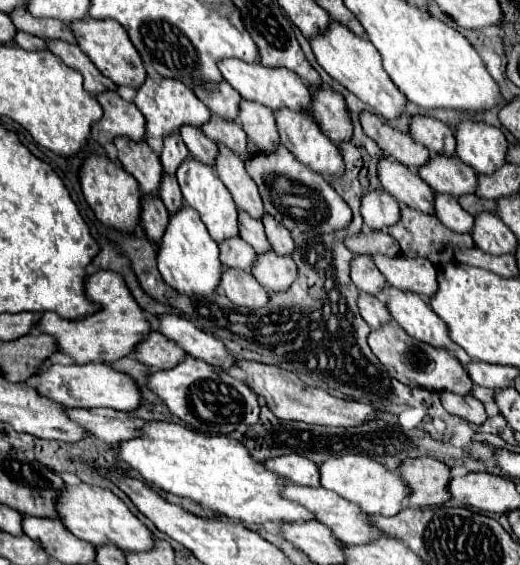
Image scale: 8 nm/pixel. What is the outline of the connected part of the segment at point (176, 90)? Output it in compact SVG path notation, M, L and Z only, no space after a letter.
M147 76L147 80L137 90L135 106L145 116L145 132L147 132L145 136L147 138L153 138L153 136L163 138L171 134L173 130L179 130L183 124L201 126L211 118L209 108L193 94L193 90L189 90L185 84L179 84L179 80L171 80L171 78Z

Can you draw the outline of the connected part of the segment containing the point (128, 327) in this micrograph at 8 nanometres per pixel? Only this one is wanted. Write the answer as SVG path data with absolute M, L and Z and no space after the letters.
M101 270L87 278L85 288L87 288L87 296L93 302L99 302L103 306L103 310L99 314L91 314L91 316L77 318L77 320L67 320L67 318L57 316L55 312L45 312L43 320L39 320L37 330L51 334L57 340L59 350L69 354L71 358L75 358L77 364L89 364L89 362L111 364L111 362L131 354L135 350L135 346L141 344L143 338L151 332L151 324L149 324L147 316L143 314L141 306L135 302L133 294L129 292L123 276L117 272Z

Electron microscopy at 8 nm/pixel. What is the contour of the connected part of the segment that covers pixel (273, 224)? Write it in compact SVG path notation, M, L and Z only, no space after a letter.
M265 214L261 222L265 226L265 234L267 234L271 248L279 254L291 254L295 248L295 242L293 242L289 230L281 222L277 222L271 214Z

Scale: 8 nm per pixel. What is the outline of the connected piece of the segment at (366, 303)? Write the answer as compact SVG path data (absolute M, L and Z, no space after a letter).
M359 292L357 306L359 306L359 312L361 312L363 320L365 320L371 328L377 328L379 324L391 320L391 314L387 312L387 306L385 306L383 302L379 302L379 300L377 300L375 296L371 296L371 294Z

